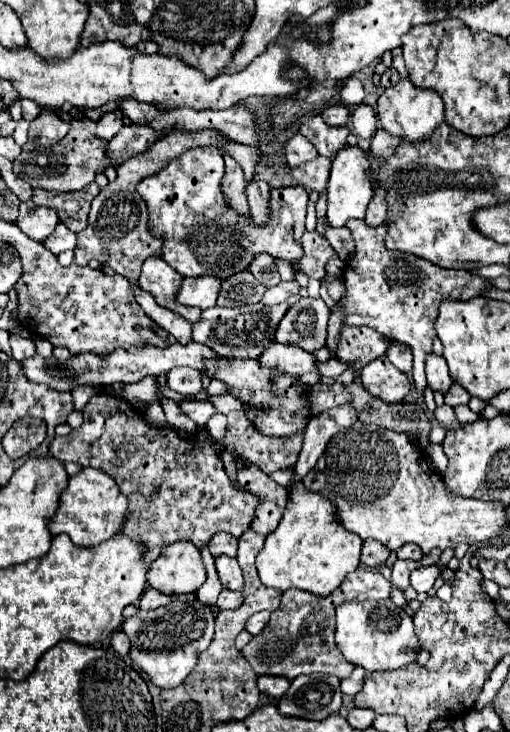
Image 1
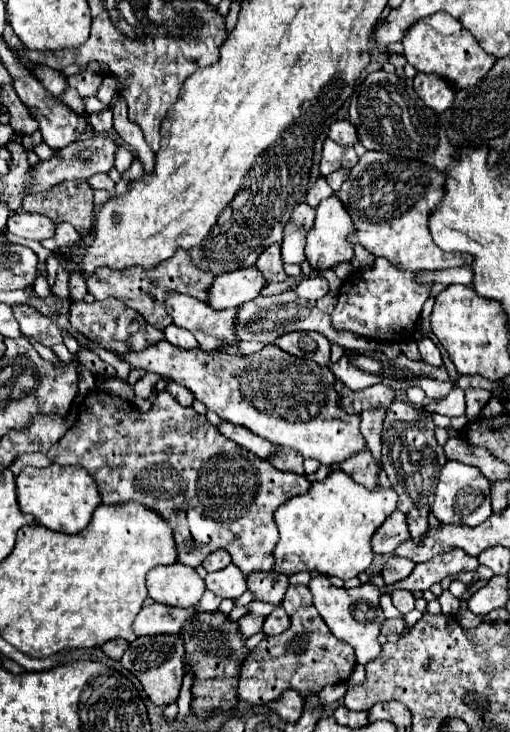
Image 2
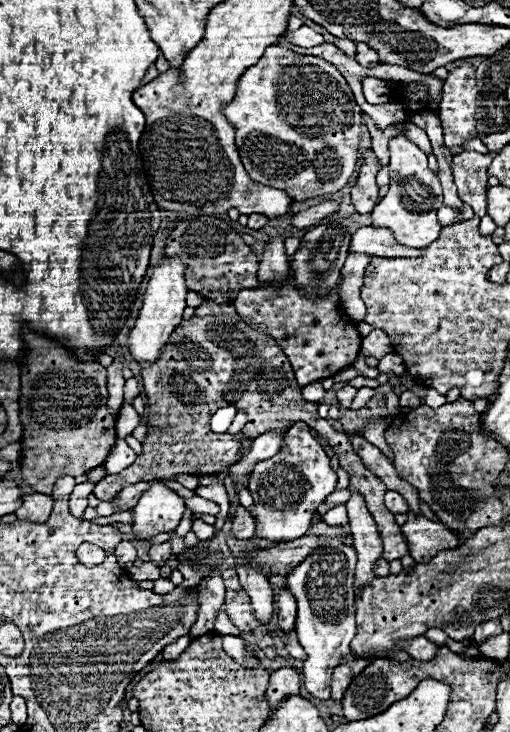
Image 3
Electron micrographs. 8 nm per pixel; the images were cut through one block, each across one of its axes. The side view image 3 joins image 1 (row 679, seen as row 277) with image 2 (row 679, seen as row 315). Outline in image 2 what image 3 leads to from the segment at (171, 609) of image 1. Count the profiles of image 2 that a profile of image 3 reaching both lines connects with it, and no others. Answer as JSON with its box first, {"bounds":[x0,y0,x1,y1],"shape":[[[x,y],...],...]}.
{"bounds":[120,634,184,706],"shape":[[[158,634],[158,636],[140,636],[136,638],[128,650],[122,654],[120,664],[130,670],[140,684],[144,686],[148,698],[156,706],[166,706],[176,702],[184,678],[184,640],[180,634]]]}

